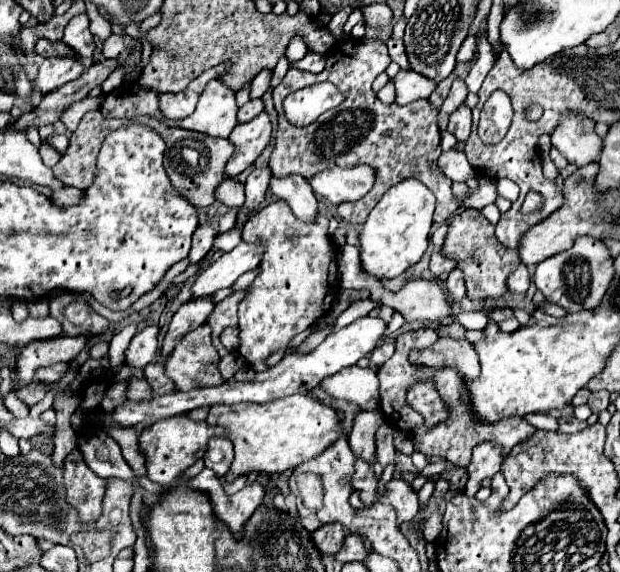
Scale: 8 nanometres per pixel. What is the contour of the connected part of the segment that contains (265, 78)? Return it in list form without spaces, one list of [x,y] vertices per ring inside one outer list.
[[[262,71],[262,73],[250,83],[250,99],[262,97],[262,93],[270,89],[270,75],[272,75],[272,71]]]

